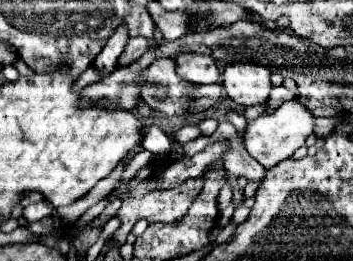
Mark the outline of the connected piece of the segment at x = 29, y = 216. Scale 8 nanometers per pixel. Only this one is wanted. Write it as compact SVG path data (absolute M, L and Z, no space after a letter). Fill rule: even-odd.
M34 203L34 205L28 205L24 209L24 219L28 223L36 223L36 221L42 221L44 217L48 217L52 213L52 205L50 203Z

